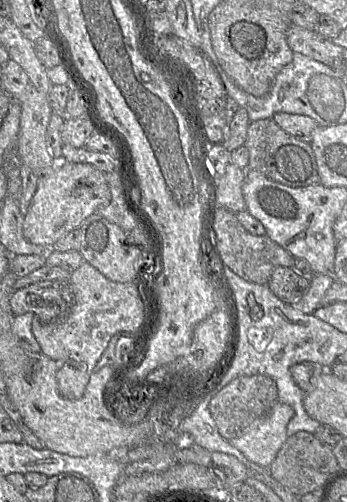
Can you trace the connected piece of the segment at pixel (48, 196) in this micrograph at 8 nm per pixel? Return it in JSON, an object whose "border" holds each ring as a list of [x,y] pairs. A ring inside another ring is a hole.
{"border":[[[59,163],[40,176],[24,216],[23,235],[35,245],[52,247],[62,236],[78,228],[88,216],[107,206],[111,197],[105,172],[87,163]]]}

